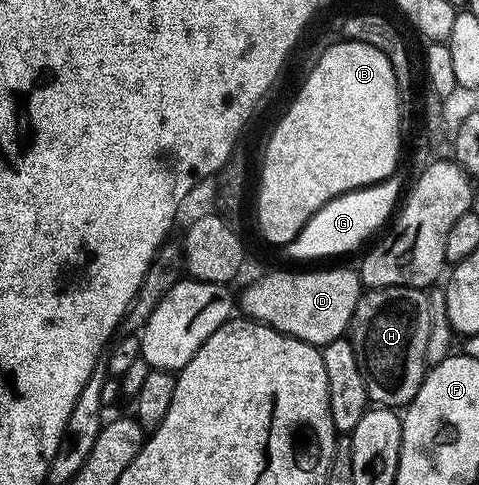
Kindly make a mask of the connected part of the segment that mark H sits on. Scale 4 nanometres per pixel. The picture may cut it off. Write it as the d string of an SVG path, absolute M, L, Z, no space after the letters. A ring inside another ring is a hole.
M373 287L361 294L354 309L352 324L346 337L351 341L354 357L358 357L358 369L364 378L369 400L373 404L403 409L418 393L429 365L426 359L426 343L431 334L431 315L428 296L418 287Z

